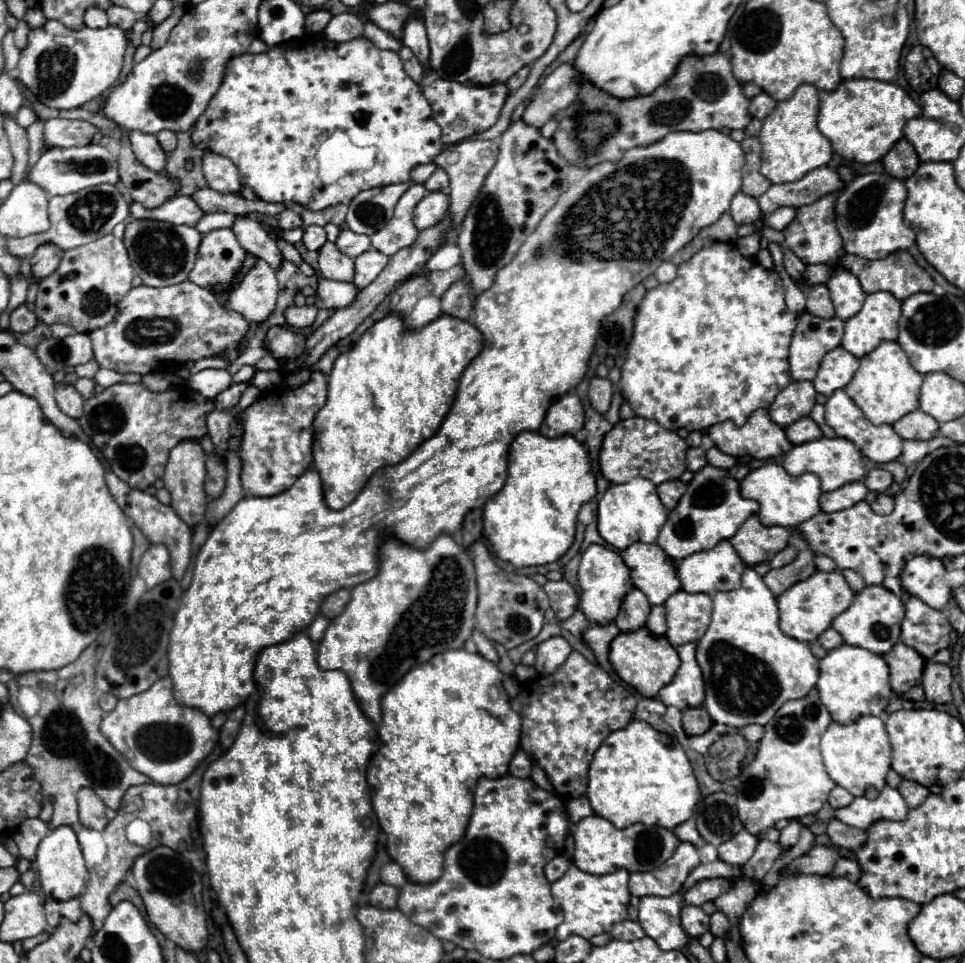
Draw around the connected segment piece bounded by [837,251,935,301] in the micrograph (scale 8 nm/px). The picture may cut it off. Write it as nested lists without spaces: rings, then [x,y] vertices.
[[[897,251],[897,253],[891,253],[889,257],[885,259],[879,259],[879,261],[867,261],[867,259],[861,259],[861,257],[855,257],[855,255],[843,255],[839,261],[837,261],[841,267],[845,267],[847,271],[851,271],[859,281],[861,281],[861,287],[865,293],[877,293],[877,291],[889,291],[893,293],[899,301],[915,295],[915,293],[927,293],[927,291],[933,291],[933,279],[931,275],[919,267],[915,263],[915,259],[907,253],[907,251]]]

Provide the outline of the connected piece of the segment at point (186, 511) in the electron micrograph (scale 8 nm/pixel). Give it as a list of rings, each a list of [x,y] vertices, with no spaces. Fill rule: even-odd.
[[[183,439],[179,441],[171,453],[169,461],[163,473],[163,483],[171,493],[171,507],[179,517],[189,523],[189,527],[197,527],[205,519],[207,511],[207,497],[203,497],[203,477],[205,477],[205,453],[201,449],[201,443],[197,439]]]

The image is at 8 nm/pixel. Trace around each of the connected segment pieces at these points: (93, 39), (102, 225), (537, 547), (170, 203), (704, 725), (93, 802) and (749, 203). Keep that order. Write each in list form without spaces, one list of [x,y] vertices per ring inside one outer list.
[[[49,21],[39,29],[31,29],[27,37],[27,47],[21,51],[17,65],[17,79],[47,107],[53,109],[75,109],[105,93],[119,77],[123,67],[123,53],[127,45],[127,35],[115,25],[103,29],[83,27],[75,31],[77,43],[65,49],[53,41],[55,33],[71,35],[73,31],[57,21]]]
[[[97,185],[91,189],[83,189],[79,193],[63,195],[63,197],[51,197],[49,199],[49,221],[51,227],[43,233],[29,235],[23,239],[7,239],[9,253],[17,257],[29,257],[35,253],[35,249],[43,243],[55,243],[63,251],[75,249],[81,245],[87,245],[91,241],[97,241],[103,235],[109,235],[117,223],[123,223],[129,217],[129,203],[123,199],[123,195],[117,191],[115,185]]]
[[[523,431],[511,443],[509,477],[505,487],[483,507],[483,537],[491,543],[493,553],[501,561],[513,563],[517,569],[529,565],[545,565],[561,559],[573,545],[577,513],[583,503],[591,501],[597,493],[595,475],[591,473],[585,447],[571,435],[547,439],[539,433]]]
[[[175,195],[155,209],[147,209],[141,203],[131,203],[131,215],[135,219],[167,221],[167,223],[175,223],[175,225],[181,225],[181,223],[195,225],[203,217],[203,211],[195,205],[195,201],[191,197]]]
[[[703,707],[683,711],[683,729],[687,735],[703,735],[711,727],[711,717]]]
[[[81,789],[77,793],[77,803],[79,803],[79,819],[85,827],[95,829],[95,831],[103,831],[107,825],[107,817],[105,817],[105,805],[103,801],[95,795],[93,789]]]
[[[737,193],[731,201],[731,217],[737,225],[755,223],[761,217],[761,209],[755,197],[747,197],[745,193]]]

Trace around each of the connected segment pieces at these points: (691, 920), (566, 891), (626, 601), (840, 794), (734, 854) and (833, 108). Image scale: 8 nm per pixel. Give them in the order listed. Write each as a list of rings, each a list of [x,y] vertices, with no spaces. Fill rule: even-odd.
[[[683,907],[681,909],[681,927],[689,937],[699,937],[709,931],[709,915],[703,913],[701,907]]]
[[[571,865],[571,869],[551,885],[551,895],[555,897],[555,901],[559,901],[565,913],[565,921],[557,927],[557,939],[565,941],[569,935],[591,939],[599,933],[609,933],[615,923],[625,921],[631,897],[627,881],[629,881],[629,871],[625,869],[617,869],[615,873],[597,877],[591,873],[583,873],[581,869]]]
[[[631,589],[623,599],[621,599],[621,607],[617,613],[617,627],[621,631],[631,631],[631,629],[639,629],[645,625],[647,617],[651,611],[651,603],[647,601],[647,595],[639,589]]]
[[[835,787],[831,793],[829,793],[829,805],[833,809],[841,809],[841,807],[847,807],[851,805],[853,801],[853,795],[849,791],[845,791],[843,787]]]
[[[741,829],[735,837],[731,837],[731,841],[725,841],[723,845],[719,845],[719,859],[725,863],[743,867],[755,853],[757,843],[759,843],[759,837]]]
[[[849,79],[849,81],[841,81],[841,85],[831,91],[831,93],[819,93],[819,119],[817,119],[817,127],[819,131],[831,141],[833,151],[843,157],[845,161],[851,163],[873,163],[879,161],[889,149],[891,145],[895,145],[895,141],[899,141],[903,137],[903,127],[909,119],[915,119],[921,115],[919,105],[895,83],[885,83],[885,81],[875,81],[875,79]]]

